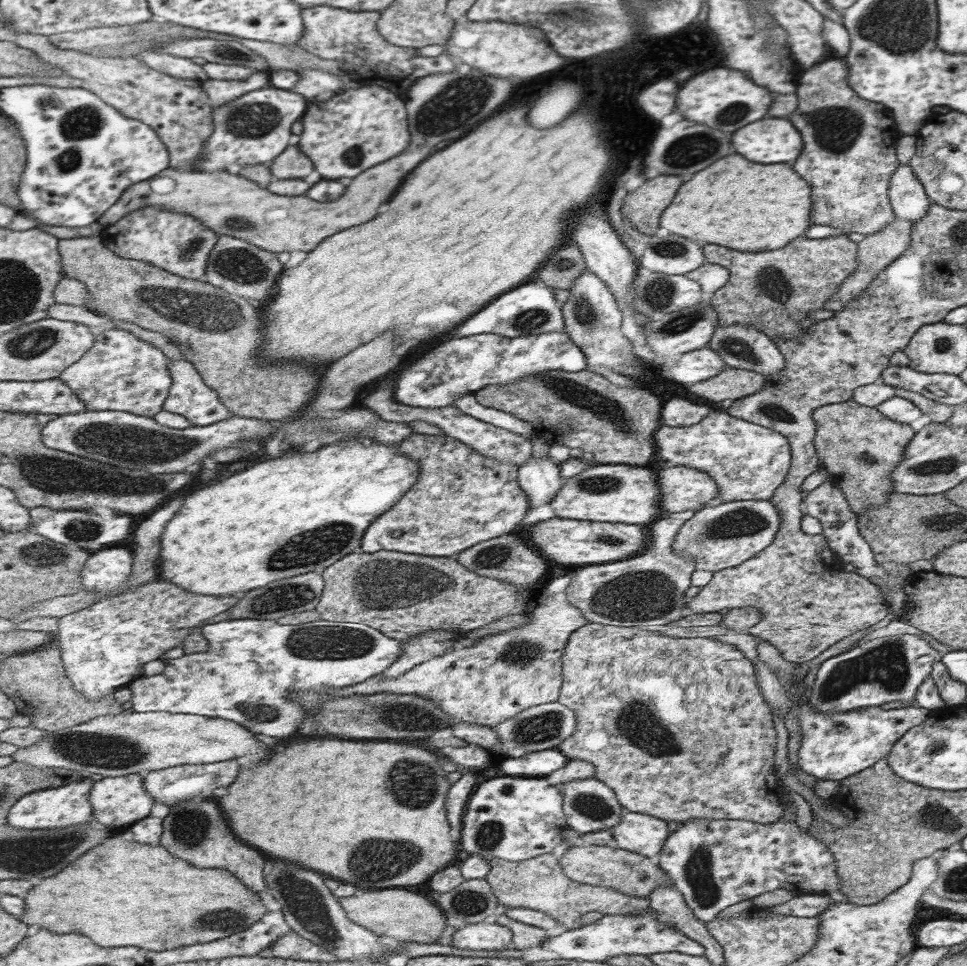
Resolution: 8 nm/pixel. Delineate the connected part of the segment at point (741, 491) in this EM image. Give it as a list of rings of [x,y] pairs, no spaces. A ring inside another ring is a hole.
[[[711,409],[699,422],[689,426],[662,426],[655,437],[659,459],[701,470],[715,479],[719,485],[716,503],[768,500],[791,468],[789,441],[782,433],[729,416],[725,410]]]

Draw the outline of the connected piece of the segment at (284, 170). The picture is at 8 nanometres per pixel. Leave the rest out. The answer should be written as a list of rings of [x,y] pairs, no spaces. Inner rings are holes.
[[[293,142],[281,156],[278,156],[270,165],[271,172],[281,178],[307,178],[313,172],[313,162],[299,150],[299,144]]]

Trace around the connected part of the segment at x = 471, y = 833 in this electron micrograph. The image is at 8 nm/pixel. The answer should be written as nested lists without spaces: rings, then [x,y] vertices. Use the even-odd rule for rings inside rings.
[[[545,777],[491,778],[474,788],[462,815],[459,832],[464,855],[501,858],[517,862],[551,853],[563,841],[568,828],[563,796]]]

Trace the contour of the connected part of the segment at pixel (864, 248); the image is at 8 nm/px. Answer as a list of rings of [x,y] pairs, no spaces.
[[[895,218],[887,227],[881,228],[881,232],[865,235],[861,241],[856,243],[857,267],[840,282],[837,290],[828,296],[822,309],[838,311],[849,301],[856,299],[860,292],[870,287],[869,283],[879,271],[883,271],[885,266],[889,266],[897,256],[901,256],[909,248],[910,236],[910,224],[907,220],[901,220],[901,218]]]

